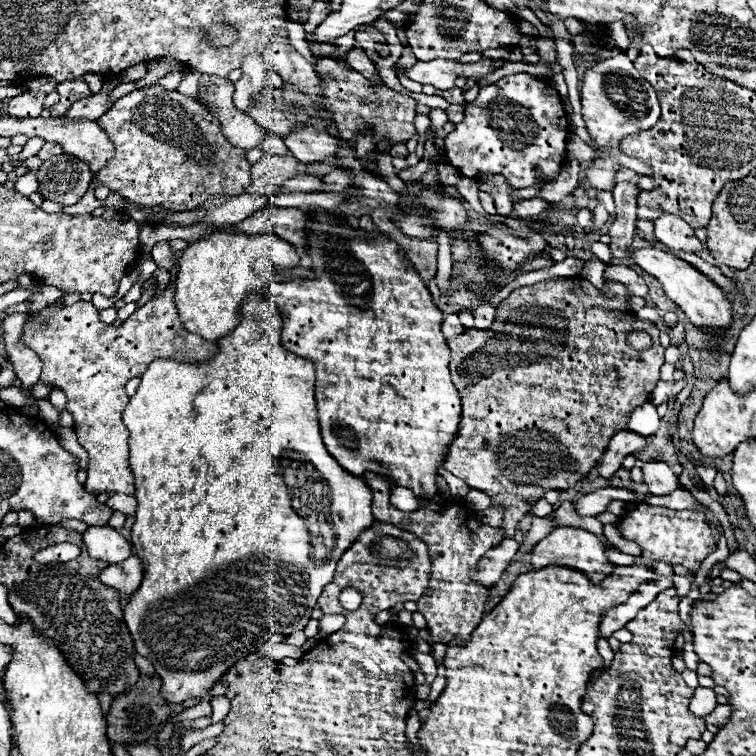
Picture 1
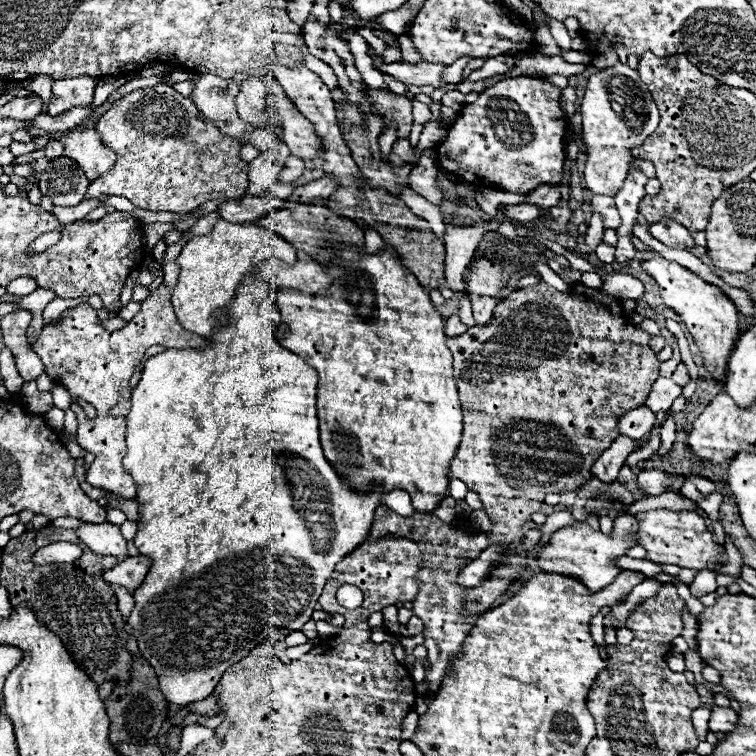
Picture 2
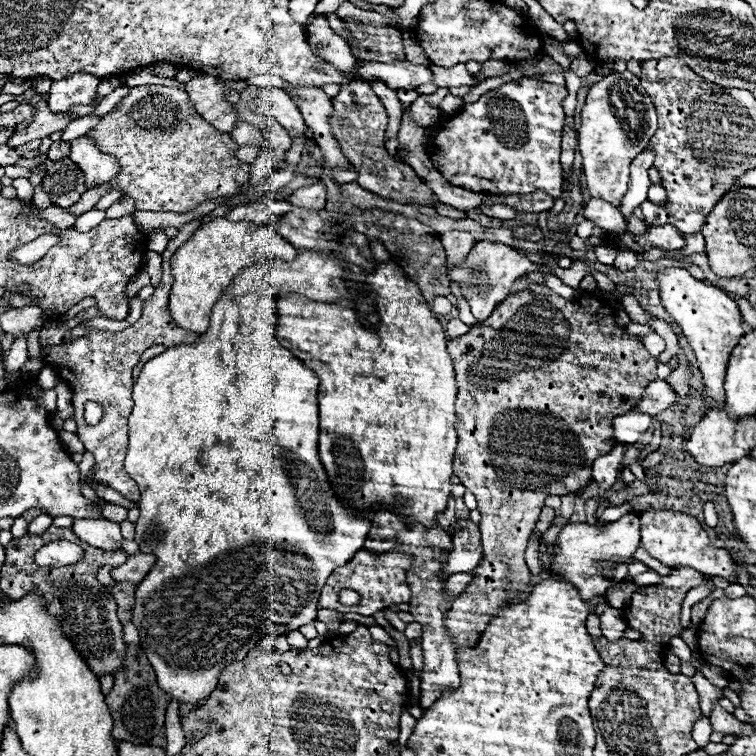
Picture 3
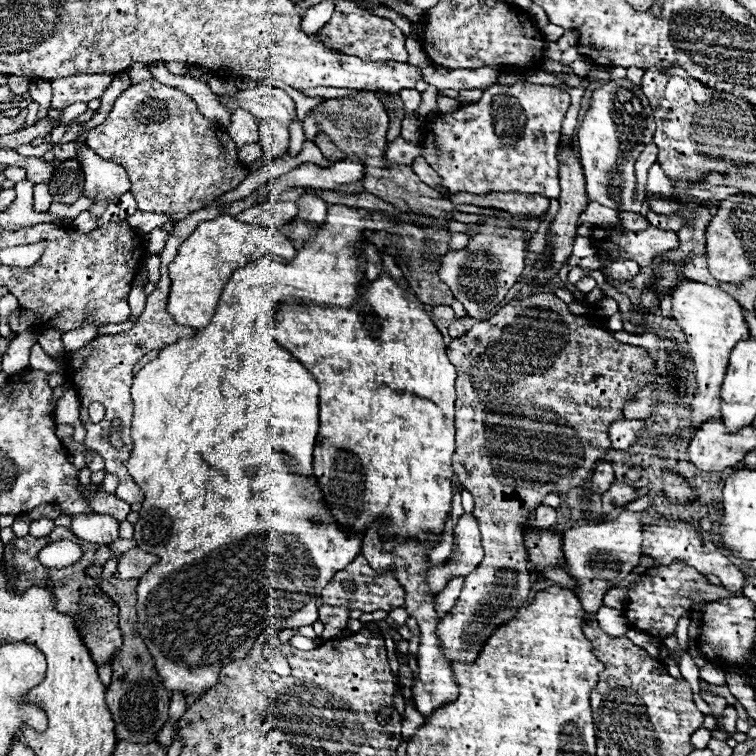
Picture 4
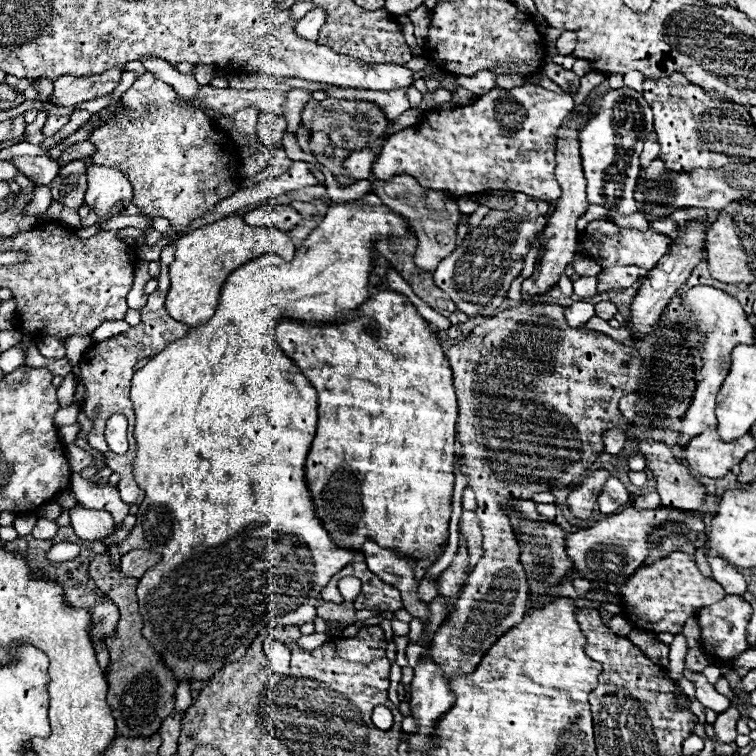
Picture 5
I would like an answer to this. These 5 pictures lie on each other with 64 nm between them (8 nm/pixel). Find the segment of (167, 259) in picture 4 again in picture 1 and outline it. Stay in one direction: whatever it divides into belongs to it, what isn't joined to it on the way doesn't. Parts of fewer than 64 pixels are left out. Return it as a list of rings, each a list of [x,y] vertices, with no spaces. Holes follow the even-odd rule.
[[[176,272],[158,296],[152,296],[118,328],[104,324],[92,302],[82,300],[62,310],[44,308],[24,324],[24,344],[44,362],[40,380],[64,390],[68,396],[66,410],[72,412],[78,442],[90,458],[86,468],[88,492],[134,494],[134,476],[128,468],[128,430],[122,422],[122,412],[130,400],[124,390],[126,382],[134,376],[142,376],[154,358],[204,362],[218,352],[216,342],[208,342],[184,330],[172,302],[174,284]]]

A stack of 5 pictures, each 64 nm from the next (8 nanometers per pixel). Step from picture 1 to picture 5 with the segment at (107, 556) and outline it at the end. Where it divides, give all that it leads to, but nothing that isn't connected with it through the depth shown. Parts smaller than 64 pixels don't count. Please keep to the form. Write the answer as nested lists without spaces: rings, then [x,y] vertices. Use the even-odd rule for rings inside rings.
[[[76,504],[70,508],[70,520],[76,536],[82,540],[102,540],[114,534],[114,520],[110,512],[98,512]]]

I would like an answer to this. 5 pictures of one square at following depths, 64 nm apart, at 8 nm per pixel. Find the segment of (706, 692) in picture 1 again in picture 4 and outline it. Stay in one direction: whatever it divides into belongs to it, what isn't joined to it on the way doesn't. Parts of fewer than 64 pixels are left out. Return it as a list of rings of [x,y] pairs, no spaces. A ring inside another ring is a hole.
[[[701,727],[692,734],[690,742],[694,744],[694,748],[696,748],[696,750],[702,750],[702,748],[707,748],[710,738],[711,732],[704,727]]]

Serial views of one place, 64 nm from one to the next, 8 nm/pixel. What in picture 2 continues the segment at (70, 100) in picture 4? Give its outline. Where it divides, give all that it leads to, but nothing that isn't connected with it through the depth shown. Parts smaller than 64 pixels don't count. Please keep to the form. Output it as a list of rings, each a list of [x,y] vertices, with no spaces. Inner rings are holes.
[[[74,76],[56,80],[52,86],[52,100],[48,104],[48,114],[58,116],[74,106],[86,106],[94,100],[96,80],[90,76]]]

